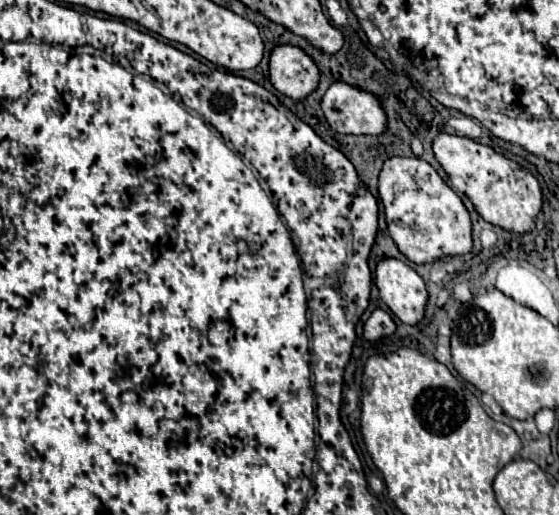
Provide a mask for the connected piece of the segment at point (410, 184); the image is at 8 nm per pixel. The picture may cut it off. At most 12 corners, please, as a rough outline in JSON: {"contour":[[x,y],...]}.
{"contour":[[418,157],[378,175],[388,233],[412,263],[472,249],[460,197]]}

